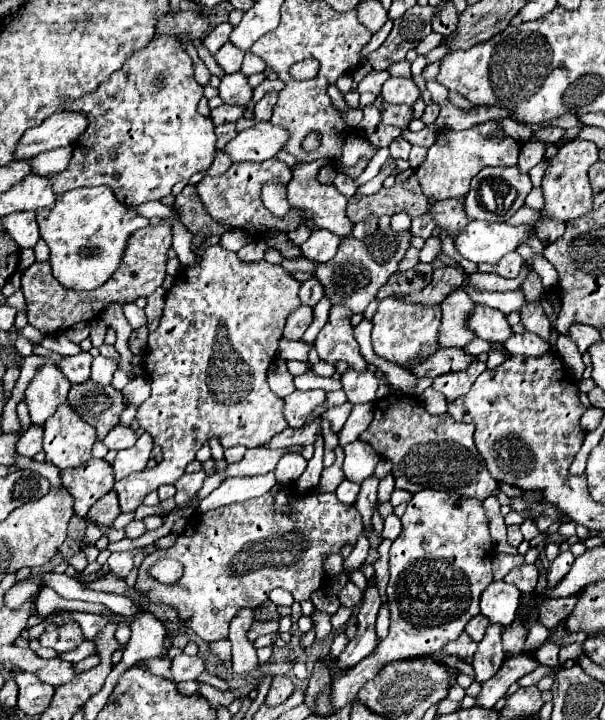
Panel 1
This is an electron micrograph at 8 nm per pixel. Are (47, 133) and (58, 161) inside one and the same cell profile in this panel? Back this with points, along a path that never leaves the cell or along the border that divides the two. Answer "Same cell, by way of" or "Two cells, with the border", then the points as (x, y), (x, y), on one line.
Two cells, with the border (31, 159), (33, 159), (35, 156), (38, 156), (39, 154), (42, 154), (43, 152), (55, 150), (55, 148), (62, 148), (74, 145)

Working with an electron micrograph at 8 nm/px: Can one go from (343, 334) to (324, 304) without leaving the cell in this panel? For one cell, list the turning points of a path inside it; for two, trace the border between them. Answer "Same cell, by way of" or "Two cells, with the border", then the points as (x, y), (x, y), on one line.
Two cells, with the border (314, 345), (315, 340), (319, 335), (319, 332), (321, 332), (323, 326), (325, 326), (325, 324), (327, 323), (329, 312), (332, 305)

